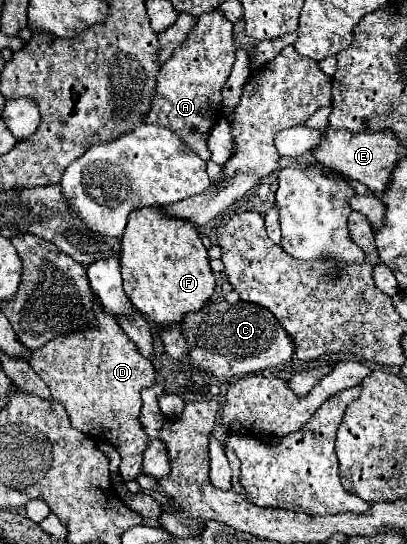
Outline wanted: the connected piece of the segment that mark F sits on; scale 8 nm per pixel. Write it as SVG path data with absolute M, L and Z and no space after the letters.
M158 207L138 209L130 215L122 237L120 271L130 303L162 329L182 323L190 311L200 311L216 285L198 229L188 221L166 217Z

